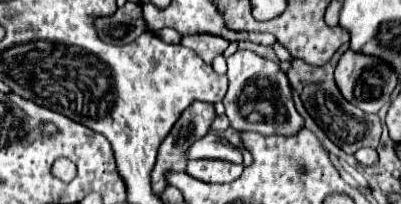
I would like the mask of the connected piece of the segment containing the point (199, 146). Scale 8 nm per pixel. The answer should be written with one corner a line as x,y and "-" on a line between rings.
207,132
203,138
199,138
185,154
189,160
195,158
215,158
215,160
227,160
241,164
241,152
233,148
225,138
217,136
215,132

